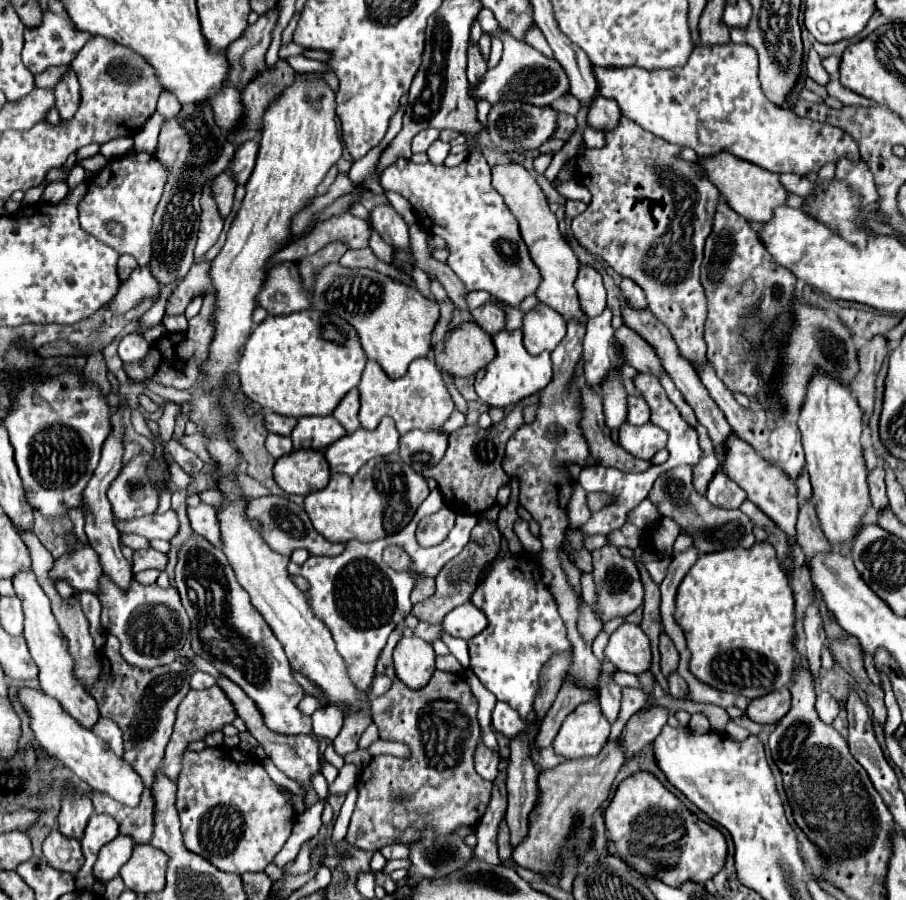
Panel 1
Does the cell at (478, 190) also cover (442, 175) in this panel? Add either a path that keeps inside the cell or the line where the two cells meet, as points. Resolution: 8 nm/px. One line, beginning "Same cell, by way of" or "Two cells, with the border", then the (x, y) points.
Same cell, by way of (461, 187)

